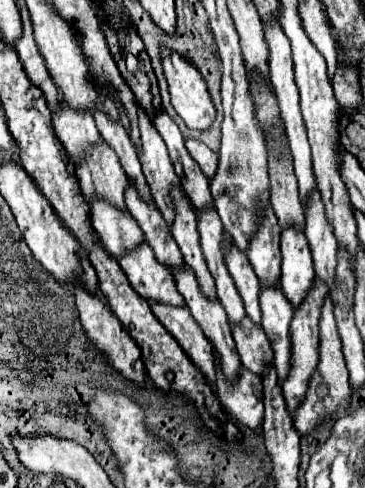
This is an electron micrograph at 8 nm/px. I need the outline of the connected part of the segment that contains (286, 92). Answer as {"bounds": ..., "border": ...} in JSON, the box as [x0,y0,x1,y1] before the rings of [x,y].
{"bounds":[264,22,316,200],"border":[[[278,22],[264,26],[264,32],[266,32],[266,44],[270,48],[270,58],[268,58],[268,62],[270,62],[270,80],[272,80],[274,94],[276,94],[278,106],[280,106],[280,114],[282,114],[282,120],[284,120],[284,128],[286,128],[286,136],[288,136],[288,142],[290,142],[290,150],[292,150],[292,156],[294,156],[294,172],[296,172],[296,178],[298,178],[298,184],[300,184],[300,196],[302,196],[302,200],[306,200],[316,182],[314,182],[314,174],[312,174],[310,144],[306,140],[306,124],[304,124],[302,114],[300,114],[298,86],[294,82],[294,66],[292,66],[292,56],[290,56],[290,40],[286,38],[286,34],[278,26]]]}

